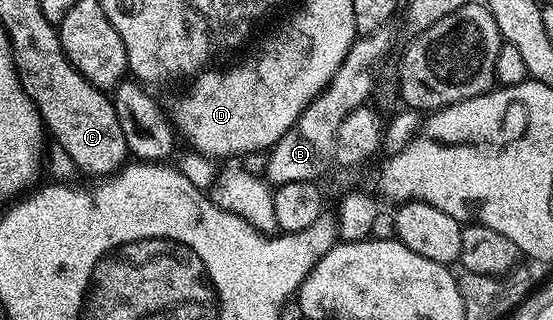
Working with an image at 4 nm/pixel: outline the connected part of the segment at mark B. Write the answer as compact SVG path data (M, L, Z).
M372 33L369 35L364 35L355 40L353 46L350 47L348 53L345 55L344 61L341 62L336 73L333 75L333 79L330 82L329 86L327 86L325 90L321 92L321 94L319 94L316 98L314 98L312 102L310 102L305 107L305 111L304 113L301 114L301 117L298 118L296 122L293 123L289 131L285 133L284 137L282 137L280 141L274 144L273 147L269 150L269 153L265 156L265 158L267 157L267 159L266 159L266 173L264 173L264 179L267 184L277 185L280 183L287 183L288 181L314 181L319 178L317 175L322 175L325 173L326 162L328 161L331 162L331 159L333 156L334 139L338 133L340 121L342 121L344 117L348 115L350 111L353 111L355 108L359 106L363 106L367 102L366 97L369 95L369 93L371 95L373 87L374 87L374 84L372 85L372 71L378 59L383 55L385 47L386 47L386 39L384 36L382 36L382 33Z

